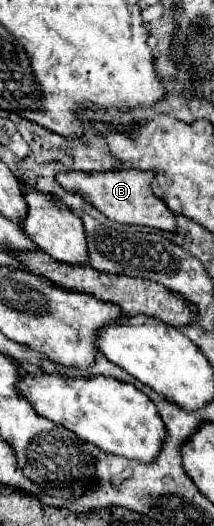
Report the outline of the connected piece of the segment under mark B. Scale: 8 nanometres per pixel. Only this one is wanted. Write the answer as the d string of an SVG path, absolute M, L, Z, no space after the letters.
M121 168L121 170L109 170L109 172L81 172L81 170L67 170L59 172L55 176L57 184L65 190L79 194L85 202L95 206L101 214L105 214L109 220L119 224L137 224L137 226L149 226L159 230L175 232L175 216L173 212L151 192L153 172L143 172L135 168Z

